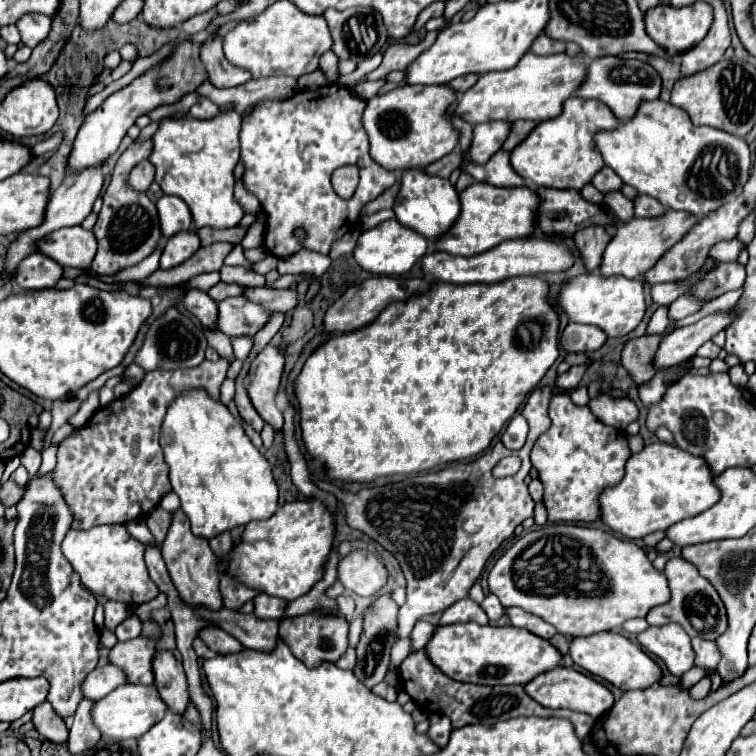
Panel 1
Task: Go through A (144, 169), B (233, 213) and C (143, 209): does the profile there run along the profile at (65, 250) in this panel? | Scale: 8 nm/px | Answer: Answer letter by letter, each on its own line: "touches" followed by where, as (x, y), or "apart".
A: apart
B: apart
C: touches (96, 249)

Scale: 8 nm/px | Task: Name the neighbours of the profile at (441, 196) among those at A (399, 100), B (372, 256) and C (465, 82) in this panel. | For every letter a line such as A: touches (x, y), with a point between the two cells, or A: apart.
A: touches (411, 168)
B: touches (413, 230)
C: apart

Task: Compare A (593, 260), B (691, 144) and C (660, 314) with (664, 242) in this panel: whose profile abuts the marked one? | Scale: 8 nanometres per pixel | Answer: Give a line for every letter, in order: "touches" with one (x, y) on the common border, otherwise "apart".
A: touches (604, 251)
B: touches (683, 211)
C: apart

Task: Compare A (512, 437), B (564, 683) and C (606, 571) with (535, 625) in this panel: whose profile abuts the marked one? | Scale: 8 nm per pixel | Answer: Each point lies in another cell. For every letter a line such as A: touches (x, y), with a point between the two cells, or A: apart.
A: apart
B: apart
C: touches (534, 614)

